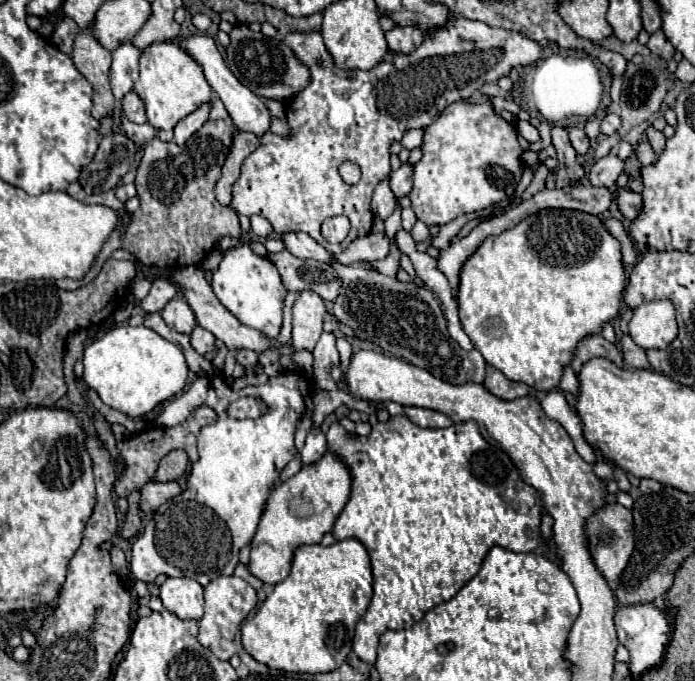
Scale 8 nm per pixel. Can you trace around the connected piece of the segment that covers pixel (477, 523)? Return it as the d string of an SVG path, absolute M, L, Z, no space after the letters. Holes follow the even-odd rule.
M393 417L389 423L379 423L371 435L363 439L347 437L347 431L339 423L331 423L327 429L329 451L337 453L351 467L353 475L351 497L335 521L333 537L339 541L349 537L361 541L373 565L373 599L367 613L359 619L353 637L353 651L363 663L373 665L377 661L379 637L389 629L399 631L407 625L411 627L423 619L429 609L449 601L469 579L477 575L481 561L493 545L501 545L515 553L537 551L543 507L537 491L521 479L511 457L503 449L497 451L493 445L489 445L479 433L475 421L447 429L421 429L407 417ZM507 489L529 491L535 495L537 503L525 513L517 513L515 509L521 505L521 497L515 497L515 507L509 507L503 501Z

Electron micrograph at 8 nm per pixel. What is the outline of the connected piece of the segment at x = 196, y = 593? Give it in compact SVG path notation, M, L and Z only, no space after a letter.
M169 577L159 589L165 609L175 613L179 619L199 621L203 617L203 587L195 579Z

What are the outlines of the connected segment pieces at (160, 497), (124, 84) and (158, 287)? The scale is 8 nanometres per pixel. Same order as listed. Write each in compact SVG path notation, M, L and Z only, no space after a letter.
M177 481L147 483L141 489L141 511L155 511L159 505L163 505L165 501L169 501L179 493L181 493L181 487Z
M125 43L113 51L111 87L117 101L121 101L125 93L133 91L133 83L139 77L139 55L141 51L131 43Z
M159 279L151 285L149 295L145 299L141 299L139 305L145 313L157 313L167 305L167 301L171 301L175 297L177 297L177 291L175 291L173 283L165 281L165 279Z

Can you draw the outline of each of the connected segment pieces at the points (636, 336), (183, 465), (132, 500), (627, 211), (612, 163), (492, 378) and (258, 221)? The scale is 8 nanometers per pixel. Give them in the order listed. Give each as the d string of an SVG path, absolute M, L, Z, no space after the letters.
M657 299L639 305L633 311L629 335L643 349L667 347L667 343L671 343L671 339L677 337L673 303L669 299Z
M181 449L171 451L159 461L155 479L167 481L167 473L171 473L171 479L179 479L185 473L185 469L187 469L187 453Z
M137 489L131 491L129 497L127 497L127 501L129 501L129 511L127 511L125 525L123 525L121 533L123 533L125 539L131 539L131 537L135 537L139 533L139 527L141 527L141 517L139 517L139 513L141 513L139 511L139 491Z
M619 189L617 193L617 203L619 203L619 209L621 213L629 219L629 221L635 221L641 207L643 207L643 199L639 193L629 193L625 189Z
M607 155L591 167L589 183L595 183L595 187L613 187L617 177L623 173L625 161L621 161L617 155Z
M487 365L487 379L485 379L485 387L499 399L505 401L513 401L517 397L525 397L529 395L529 387L525 383L517 383L517 381L509 381L501 371L497 371L495 367Z
M253 215L253 217L251 217L251 229L253 229L253 233L255 233L257 237L267 237L267 235L273 233L271 223L267 223L267 219L263 219L263 217L259 217L259 215Z

